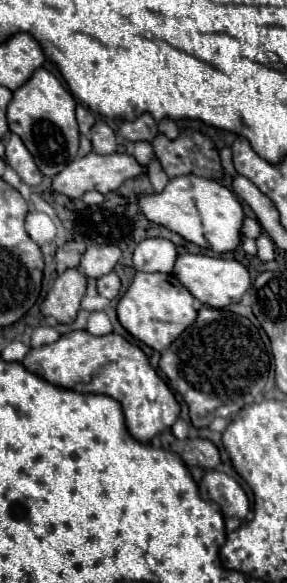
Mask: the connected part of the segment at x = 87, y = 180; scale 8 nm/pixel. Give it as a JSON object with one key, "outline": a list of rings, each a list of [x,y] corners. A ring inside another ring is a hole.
{"outline":[[[91,151],[89,155],[75,159],[73,163],[69,163],[65,167],[65,171],[61,171],[55,179],[53,179],[53,189],[75,199],[75,197],[83,197],[83,193],[87,191],[99,191],[99,193],[107,193],[107,191],[115,191],[123,185],[123,181],[127,179],[135,179],[139,175],[147,175],[147,165],[139,165],[139,161],[129,155],[129,153],[111,153],[111,155],[99,155],[95,151]]]}

